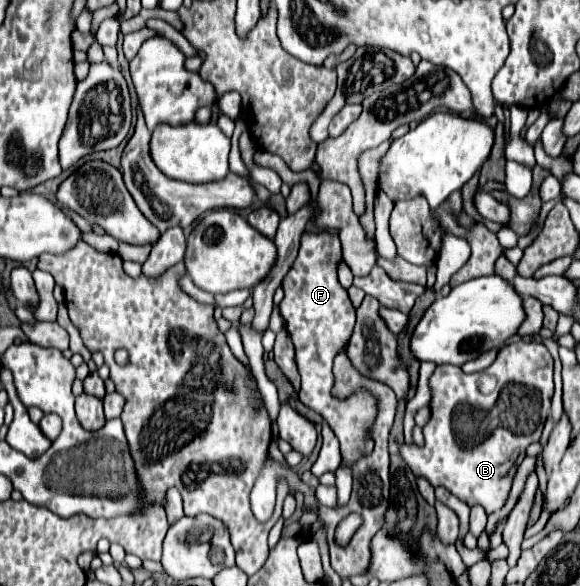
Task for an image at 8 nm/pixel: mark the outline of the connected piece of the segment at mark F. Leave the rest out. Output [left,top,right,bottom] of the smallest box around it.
[280,231,376,463]

